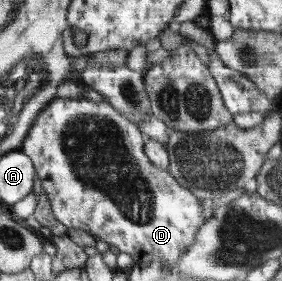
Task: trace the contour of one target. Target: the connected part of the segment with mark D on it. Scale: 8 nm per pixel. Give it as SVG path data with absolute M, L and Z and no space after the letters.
M55 98L45 110L39 114L31 128L30 134L27 135L21 150L31 156L33 163L38 171L38 176L42 182L46 196L52 207L53 214L58 221L61 221L67 228L83 229L89 231L97 239L107 244L117 247L121 252L129 253L133 256L134 262L141 265L149 265L157 260L169 261L169 264L177 265L179 258L191 248L191 245L197 242L197 232L199 228L209 220L209 211L204 210L200 200L191 193L191 186L179 183L179 180L167 169L157 167L146 154L146 137L133 120L127 118L123 112L119 112L113 104L109 102L93 102L89 99L75 98Z

